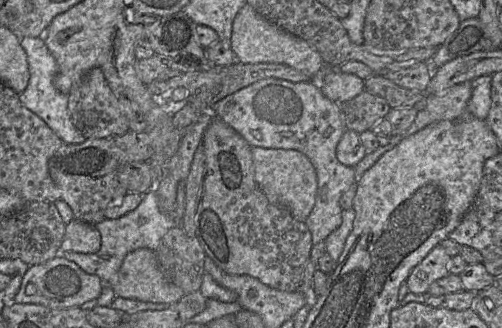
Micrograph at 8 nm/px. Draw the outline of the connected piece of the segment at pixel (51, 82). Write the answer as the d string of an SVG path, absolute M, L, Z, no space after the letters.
M22 37L20 44L25 50L29 66L29 83L19 94L21 103L39 116L65 144L80 144L86 138L74 126L69 110L68 95L61 93L55 86L59 67L56 59L49 51L43 37Z

